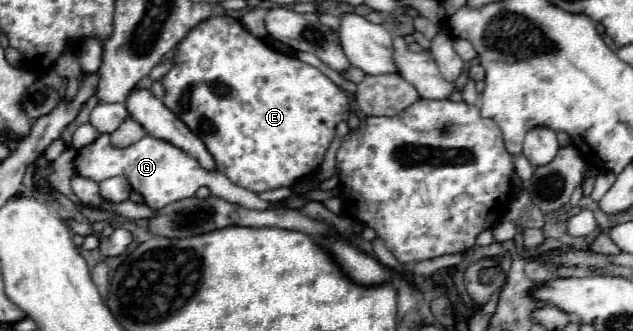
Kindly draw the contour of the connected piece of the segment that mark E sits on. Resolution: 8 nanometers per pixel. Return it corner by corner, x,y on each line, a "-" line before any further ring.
217,16
217,18
209,18
205,22
201,22
199,26
195,26
177,46
177,52
175,52
175,66
169,70
169,74
163,78
163,84
165,84
165,106
175,114
179,116
191,132
199,132
199,138
203,140
203,144
207,146
207,150
211,150
211,156
215,160
215,168
219,172
223,172
233,184
241,186
241,188
247,188
251,192
265,192
265,190
275,190
275,188
289,188
297,178
301,176
307,176
311,172
315,172
319,168
319,164
323,162
323,156
335,136
335,126
341,122
341,120
347,120
349,114
351,114
351,98
347,92
343,92
339,86
335,86
321,70
301,62
299,58
295,56
287,56
279,50
273,50
271,46
267,46
263,40
255,38
249,30
243,28
243,24
235,18
229,18
229,16

